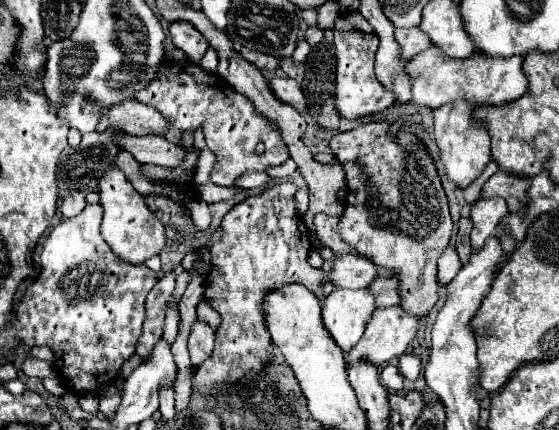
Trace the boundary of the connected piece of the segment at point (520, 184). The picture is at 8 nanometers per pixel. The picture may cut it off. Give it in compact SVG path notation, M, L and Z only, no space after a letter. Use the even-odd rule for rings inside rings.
M497 171L483 185L481 195L485 199L503 197L507 201L507 205L509 205L509 211L523 213L523 209L527 209L527 189L529 187L531 187L531 179L513 177L509 173L505 173L505 171Z

